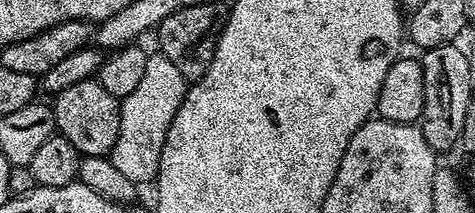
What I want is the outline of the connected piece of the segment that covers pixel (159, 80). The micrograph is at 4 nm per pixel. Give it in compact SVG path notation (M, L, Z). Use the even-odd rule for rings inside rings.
M156 51L146 63L146 75L138 82L137 89L120 101L120 130L118 143L114 143L110 159L126 179L137 183L151 182L156 176L162 147L166 143L166 131L170 131L170 123L178 111L186 92L186 82L182 71L170 63L163 53Z

